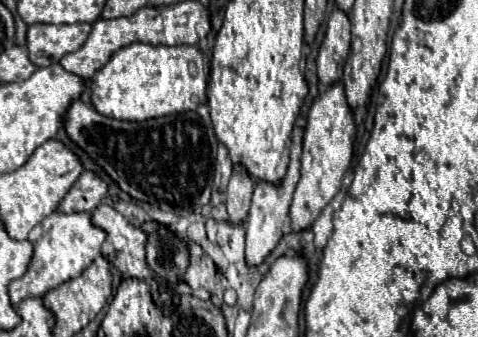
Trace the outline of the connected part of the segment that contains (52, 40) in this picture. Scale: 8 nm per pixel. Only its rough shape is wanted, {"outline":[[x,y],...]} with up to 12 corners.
{"outline":[[89,23],[29,25],[27,53],[49,67],[77,51]]}

